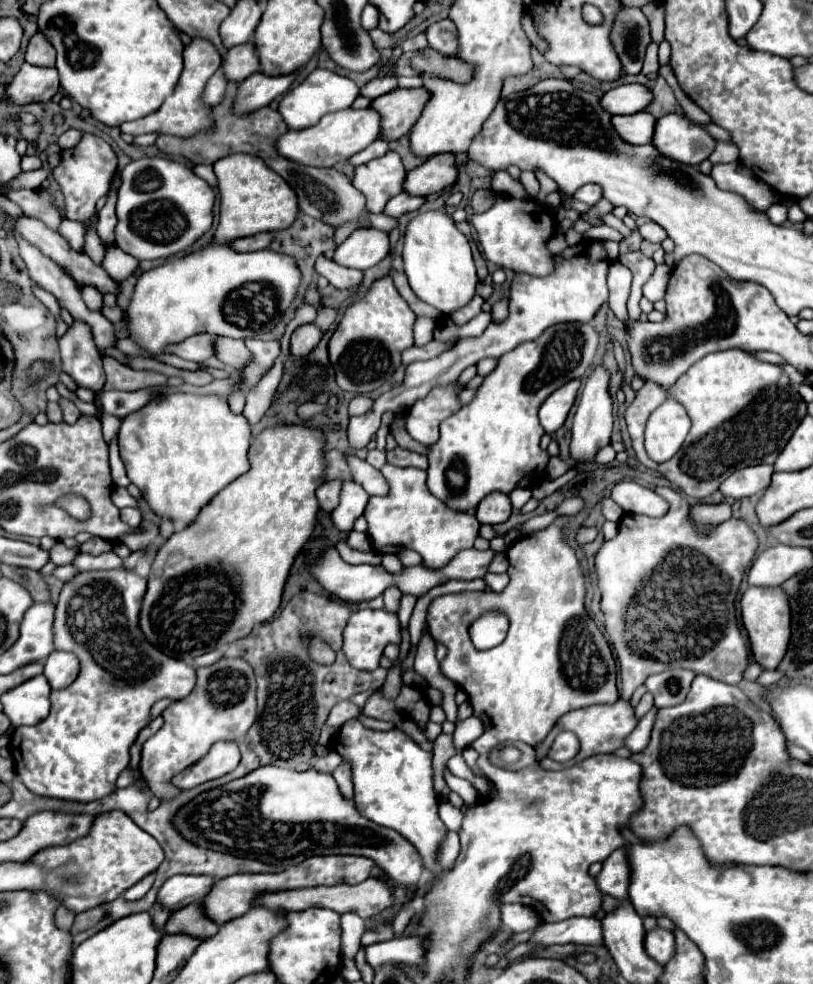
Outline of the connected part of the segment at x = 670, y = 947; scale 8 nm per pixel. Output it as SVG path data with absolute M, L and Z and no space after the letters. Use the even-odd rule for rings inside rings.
M656 927L654 931L646 933L646 941L644 941L644 947L646 947L646 953L658 961L660 965L666 965L672 957L674 957L674 935L666 929L660 929Z

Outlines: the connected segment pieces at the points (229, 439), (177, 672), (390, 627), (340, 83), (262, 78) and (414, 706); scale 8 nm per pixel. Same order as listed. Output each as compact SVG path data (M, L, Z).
M172 393L152 399L148 405L130 413L122 419L122 427L118 433L120 455L126 465L130 481L142 491L150 509L170 521L182 521L184 525L192 525L204 505L212 501L212 497L222 491L228 483L238 479L250 469L248 463L248 447L252 441L250 425L244 415L234 415L228 407L228 401L218 395L186 395Z
M112 569L112 571L84 571L84 573L78 573L72 581L68 581L60 593L60 599L58 599L58 605L56 605L56 619L54 619L54 643L56 643L56 649L58 651L70 651L74 653L78 659L80 659L80 675L78 679L64 687L64 689L58 689L58 691L52 691L50 695L50 701L52 701L52 711L50 715L40 721L38 725L34 727L18 727L12 737L10 737L10 753L12 753L12 759L14 759L14 765L16 765L16 773L20 777L20 781L36 795L40 797L54 797L54 799L64 799L64 801L78 801L78 803L90 803L90 801L96 801L96 799L102 799L106 797L108 793L112 793L116 787L116 779L118 775L128 767L128 761L130 761L130 745L136 741L138 733L150 723L150 709L156 701L164 699L164 697L170 697L170 699L184 699L192 689L194 689L194 683L196 683L196 671L186 665L184 661L178 661L178 659L172 659L172 657L166 657L160 649L156 649L154 645L150 645L150 641L146 641L146 635L142 633L140 625L138 625L138 617L140 617L140 607L142 607L142 599L144 599L144 593L146 593L146 579L142 579L140 575L136 575L134 571L126 571L126 569Z
M358 609L344 629L344 655L360 671L378 669L386 643L400 643L398 617L382 609Z
M316 69L312 71L304 83L300 83L296 89L288 91L282 99L280 99L280 115L284 117L288 129L294 129L294 131L300 131L300 129L306 129L306 127L312 127L316 125L326 113L332 113L332 111L340 111L340 109L346 109L354 103L354 99L358 97L358 87L352 79L348 77L342 77L334 71L328 71L328 69Z
M262 71L250 75L238 87L238 97L236 97L234 109L238 113L250 113L254 109L266 107L272 99L276 99L278 95L288 91L288 87L292 85L296 75L298 75L298 71L290 73L290 75L266 75Z
M402 685L400 693L394 699L388 699L382 695L382 689L374 691L372 697L368 697L362 713L372 719L390 721L394 727L410 735L420 747L426 751L432 751L434 743L426 739L426 725L430 715L430 701L426 701L426 695L422 689Z

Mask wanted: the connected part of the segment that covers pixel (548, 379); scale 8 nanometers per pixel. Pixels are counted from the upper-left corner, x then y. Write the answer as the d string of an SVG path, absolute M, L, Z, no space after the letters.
M560 323L548 327L538 339L526 341L502 355L498 367L486 375L482 387L478 389L472 403L464 405L458 413L442 421L440 439L430 447L430 467L428 467L428 489L450 509L466 511L476 509L476 505L490 493L510 493L518 487L536 487L540 485L550 461L550 453L540 449L540 437L544 429L538 423L538 409L546 397L556 391L560 385L570 379L578 379L590 367L594 353L598 349L598 333L588 323Z

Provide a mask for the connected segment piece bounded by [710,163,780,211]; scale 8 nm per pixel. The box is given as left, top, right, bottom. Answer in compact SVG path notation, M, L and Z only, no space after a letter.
M728 163L728 165L716 165L710 173L710 177L716 181L716 185L724 191L734 191L742 195L754 209L766 211L772 203L778 203L778 193L770 189L770 185L758 181L750 169L746 169L742 163Z

